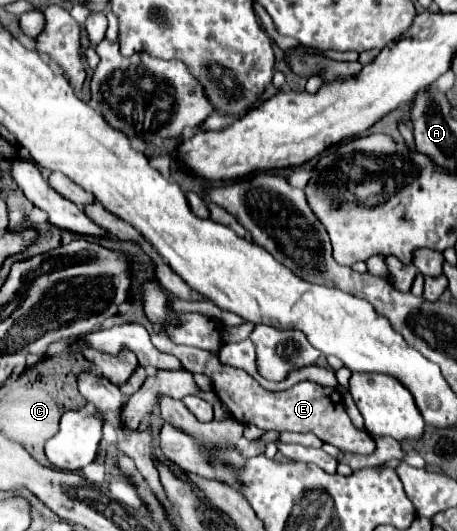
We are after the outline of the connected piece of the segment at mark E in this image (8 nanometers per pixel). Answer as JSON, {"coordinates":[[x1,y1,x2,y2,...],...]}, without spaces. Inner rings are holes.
{"coordinates":[[168,325,152,333,152,343,160,351,176,355,190,373,208,375,212,379,212,387,214,387,216,395,220,397,220,401,228,407,232,417,244,425,254,425,262,431,314,433,322,443,334,445,344,453,372,455,376,451,374,439,366,431,360,431,352,425,338,389,322,387,312,381,302,381,286,391,266,391,246,371,240,371,236,367,228,367,228,365,220,363,218,353,210,353,210,351,194,349,194,347,186,347,186,345,174,345,168,335]]}

